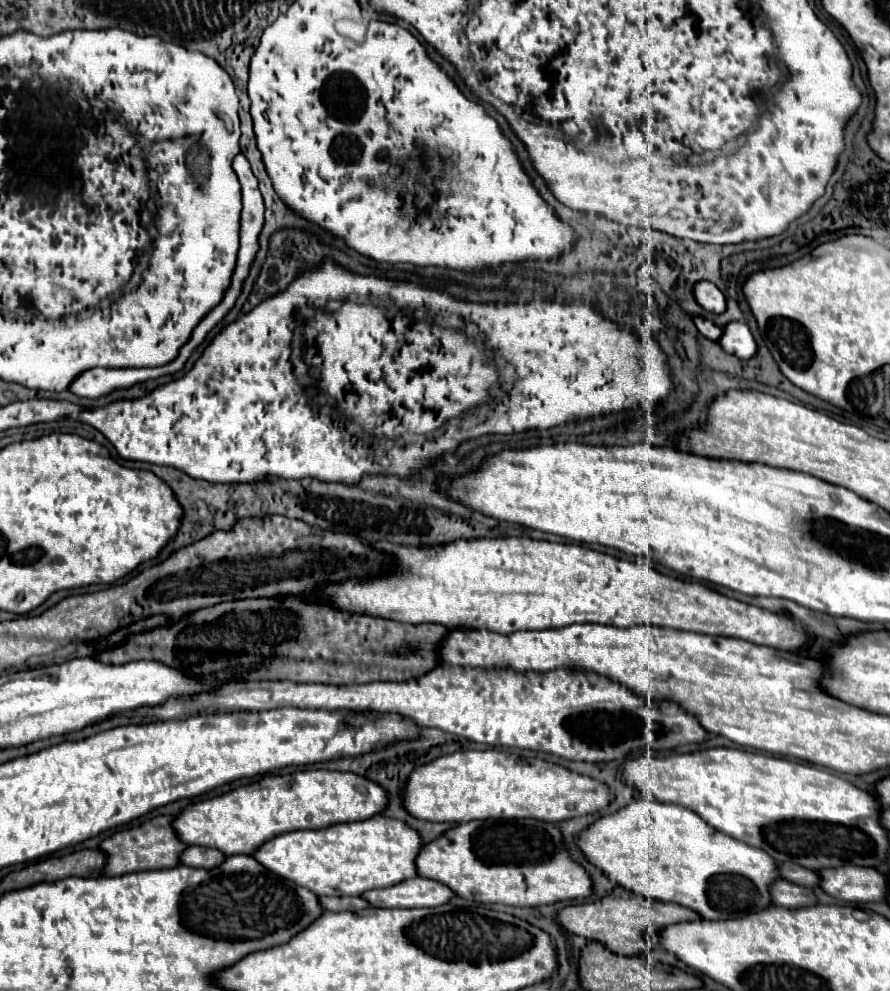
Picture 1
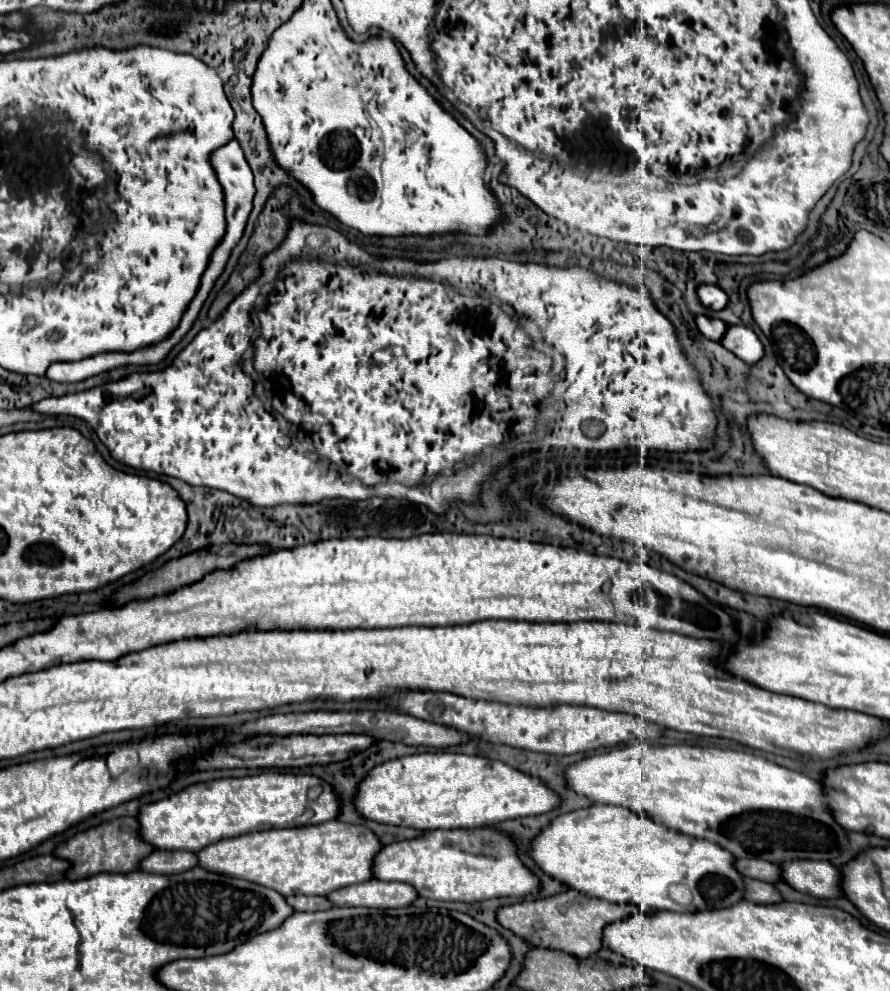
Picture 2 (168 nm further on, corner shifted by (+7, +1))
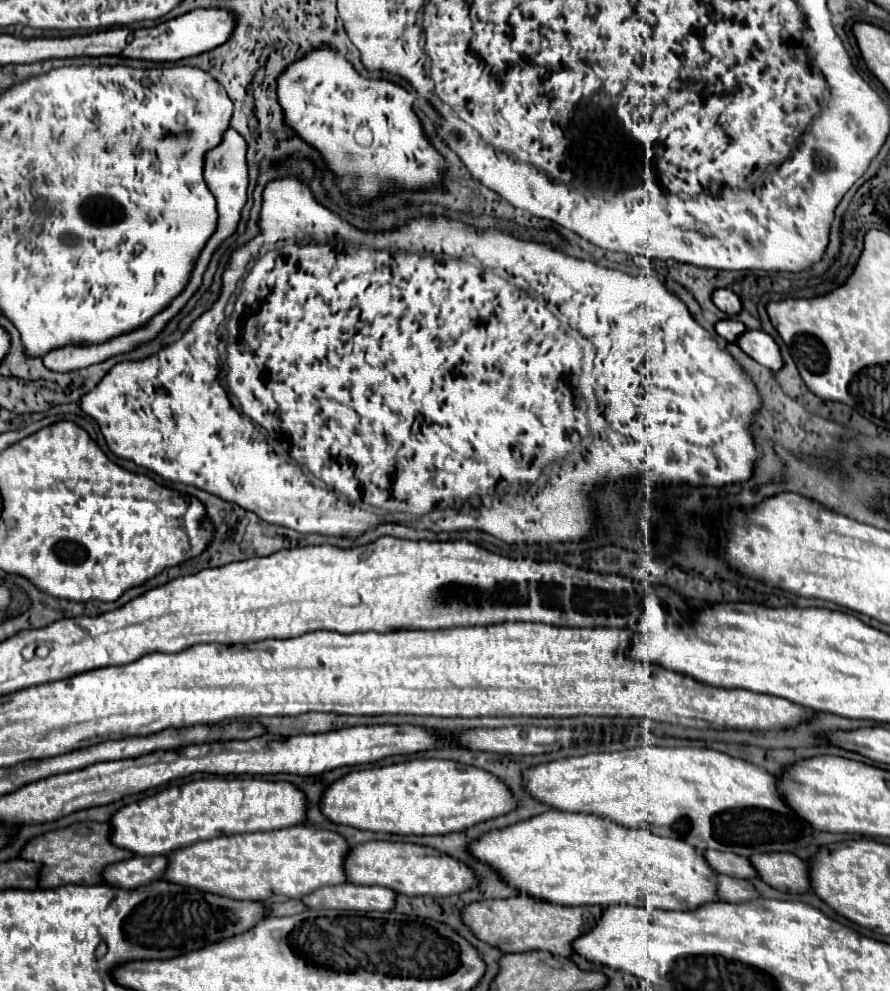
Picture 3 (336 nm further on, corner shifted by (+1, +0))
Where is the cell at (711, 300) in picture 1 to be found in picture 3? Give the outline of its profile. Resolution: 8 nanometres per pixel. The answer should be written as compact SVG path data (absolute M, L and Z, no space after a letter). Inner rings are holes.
M716 289L714 295L712 295L712 301L714 301L714 305L716 305L720 311L728 313L730 317L734 317L734 315L738 315L738 313L742 311L740 297L738 297L732 289Z

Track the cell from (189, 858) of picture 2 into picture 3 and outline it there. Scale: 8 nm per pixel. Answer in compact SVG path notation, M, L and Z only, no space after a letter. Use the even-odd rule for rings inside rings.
M162 855L154 857L130 857L102 871L102 883L116 885L120 889L136 889L162 877L168 859Z

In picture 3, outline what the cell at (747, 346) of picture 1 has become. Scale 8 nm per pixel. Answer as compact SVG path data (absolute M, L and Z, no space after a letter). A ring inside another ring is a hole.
M746 331L746 333L742 333L742 337L736 343L746 355L754 357L754 361L758 361L760 365L764 365L772 371L780 371L784 367L780 347L776 345L776 341L768 333Z

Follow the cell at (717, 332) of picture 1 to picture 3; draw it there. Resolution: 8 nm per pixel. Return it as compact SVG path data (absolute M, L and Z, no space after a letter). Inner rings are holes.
M722 319L716 323L716 333L730 343L734 343L744 331L746 331L746 327L736 319Z

